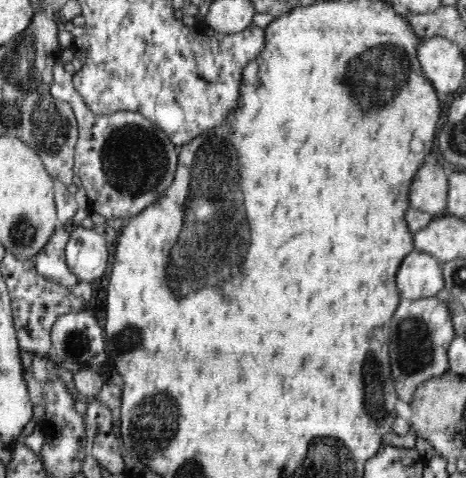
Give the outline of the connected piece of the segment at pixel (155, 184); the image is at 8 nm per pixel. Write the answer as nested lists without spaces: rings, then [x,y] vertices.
[[[55,69],[51,95],[67,102],[78,123],[78,140],[74,153],[74,175],[81,178],[89,198],[89,211],[104,218],[135,217],[166,193],[174,182],[178,166],[178,146],[143,114],[119,110],[97,115],[90,110],[74,88],[71,73]]]

